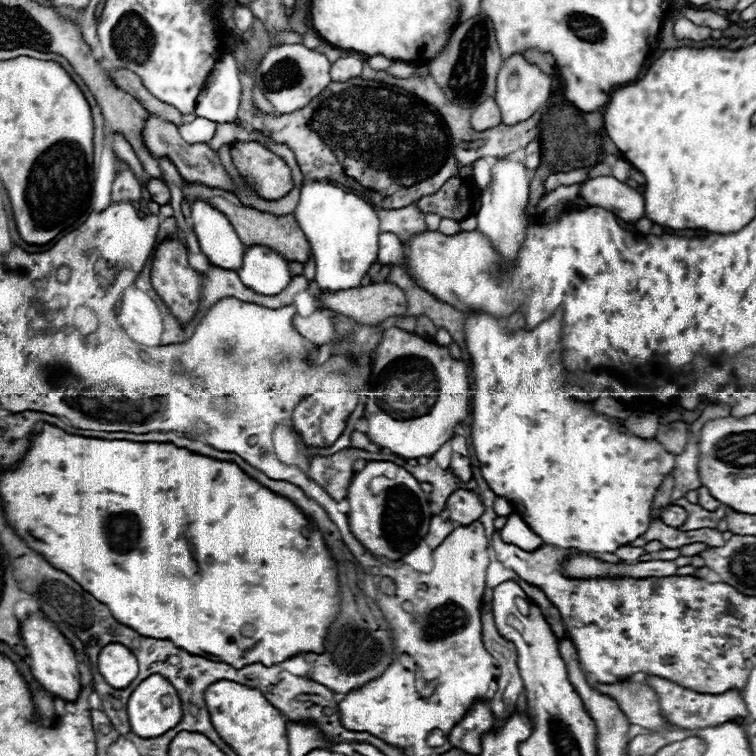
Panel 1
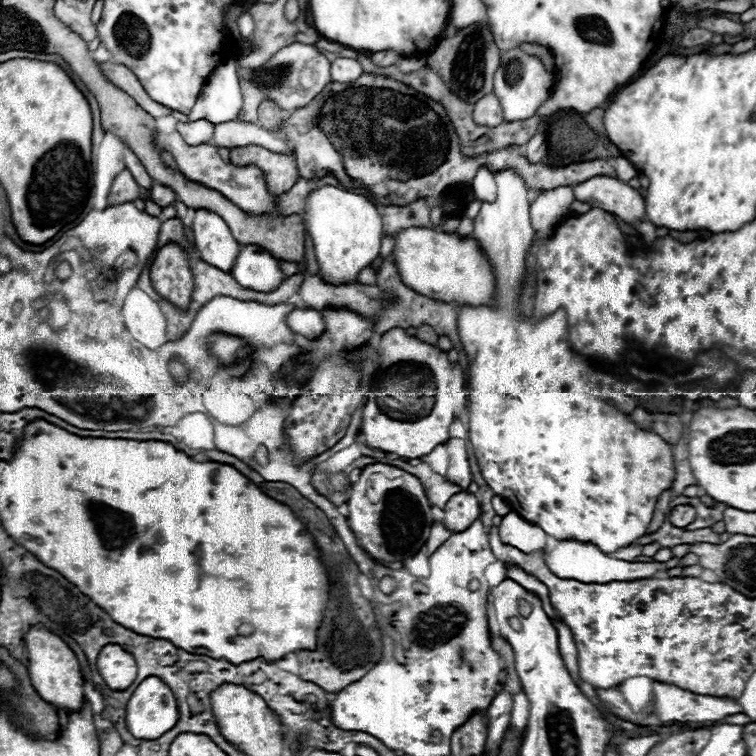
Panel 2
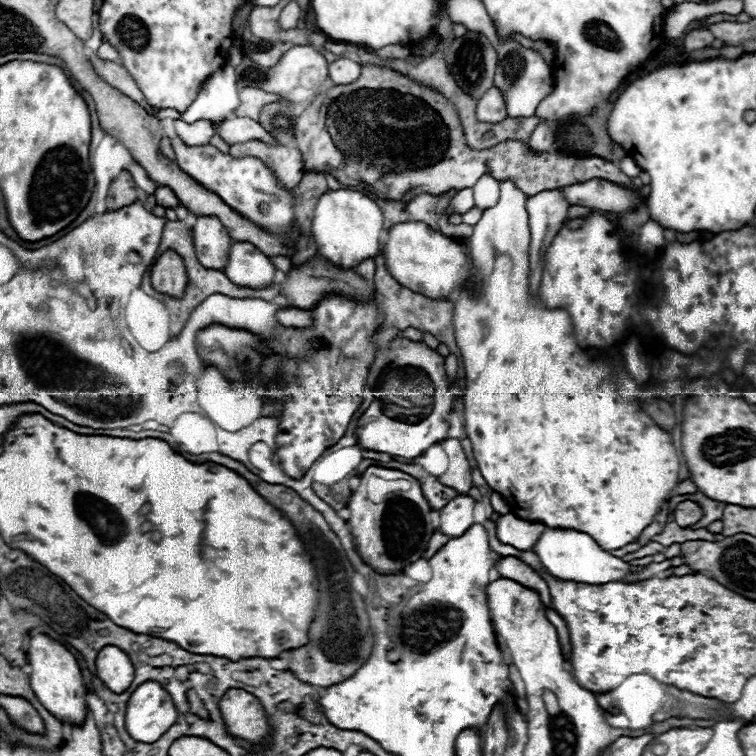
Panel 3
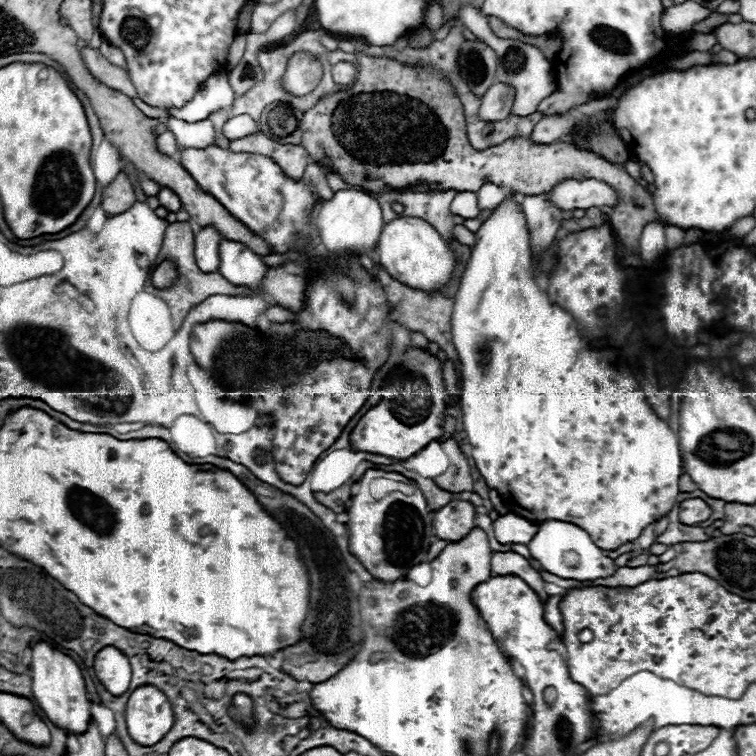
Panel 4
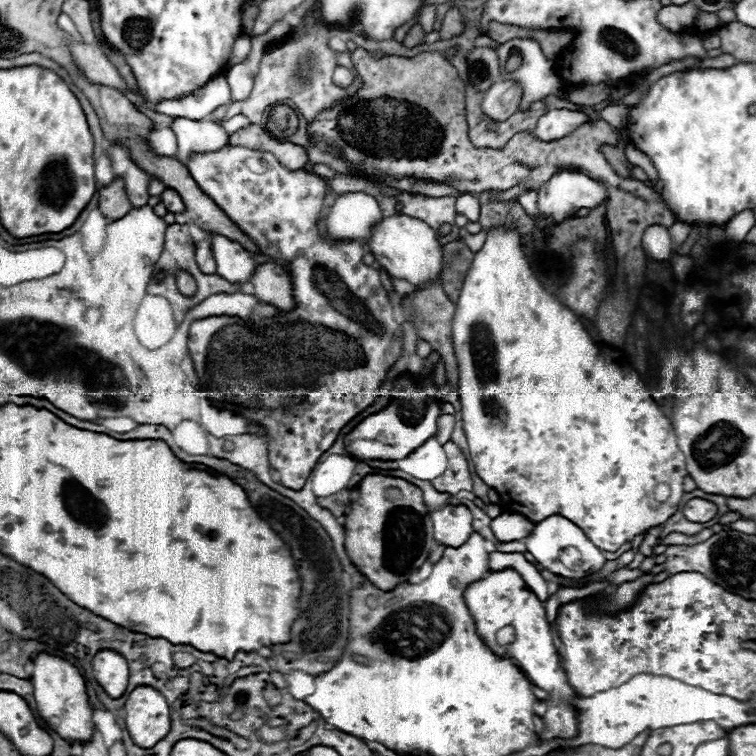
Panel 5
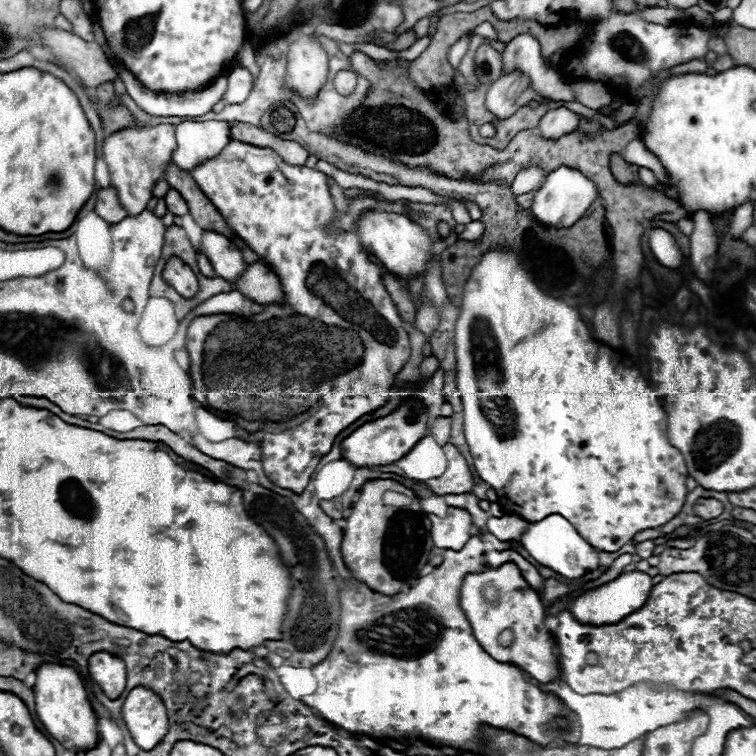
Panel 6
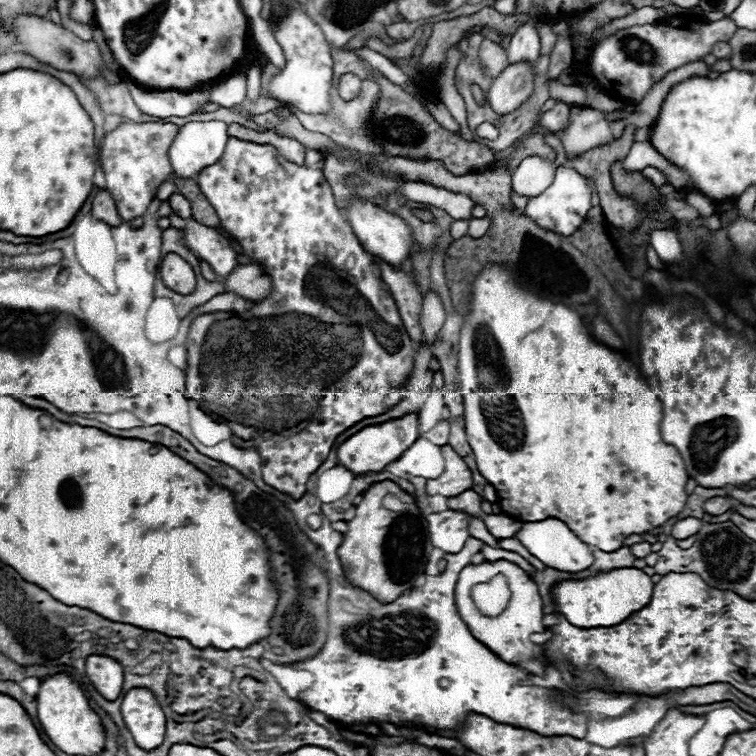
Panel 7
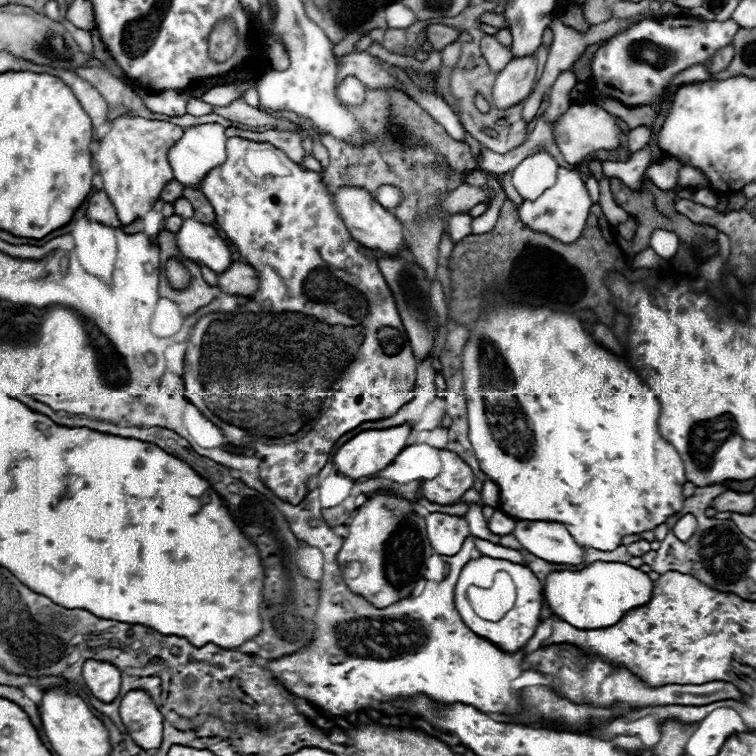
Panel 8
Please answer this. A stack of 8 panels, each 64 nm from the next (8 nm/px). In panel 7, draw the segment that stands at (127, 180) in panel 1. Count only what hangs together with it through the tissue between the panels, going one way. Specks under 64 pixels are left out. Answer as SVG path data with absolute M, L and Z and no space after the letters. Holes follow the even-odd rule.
M100 190L94 200L92 200L92 216L106 222L108 226L120 226L122 218L114 206L114 200L110 198L110 194L106 190Z

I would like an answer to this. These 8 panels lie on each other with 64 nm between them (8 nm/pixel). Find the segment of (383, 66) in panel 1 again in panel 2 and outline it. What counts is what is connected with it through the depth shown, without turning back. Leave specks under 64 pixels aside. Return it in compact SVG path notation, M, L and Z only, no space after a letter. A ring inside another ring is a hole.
M382 50L382 52L374 52L372 54L374 56L374 64L378 64L378 66L388 66L388 64L396 64L396 62L400 62L402 60L402 56L398 54L398 52L394 52L394 50Z

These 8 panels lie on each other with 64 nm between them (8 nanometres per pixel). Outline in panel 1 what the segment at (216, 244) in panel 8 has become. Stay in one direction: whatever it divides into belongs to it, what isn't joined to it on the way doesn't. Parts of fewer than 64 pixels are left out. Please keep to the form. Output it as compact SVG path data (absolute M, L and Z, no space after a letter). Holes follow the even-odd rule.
M248 246L242 266L236 272L242 284L258 294L278 294L292 278L288 262L266 246Z

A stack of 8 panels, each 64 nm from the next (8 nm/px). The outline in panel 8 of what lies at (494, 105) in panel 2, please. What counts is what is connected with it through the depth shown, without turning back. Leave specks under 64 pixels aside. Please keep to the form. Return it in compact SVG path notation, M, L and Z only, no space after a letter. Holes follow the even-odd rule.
M536 56L512 58L494 82L494 90L492 90L494 104L504 110L526 100L534 86L536 66L538 66Z

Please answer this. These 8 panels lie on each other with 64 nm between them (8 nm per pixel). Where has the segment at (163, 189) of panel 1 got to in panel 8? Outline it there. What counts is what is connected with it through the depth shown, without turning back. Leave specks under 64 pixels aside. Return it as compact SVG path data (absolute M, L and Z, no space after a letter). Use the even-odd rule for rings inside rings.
M178 198L174 202L174 212L180 216L180 218L194 218L194 208L190 206L190 202L186 202L186 198Z

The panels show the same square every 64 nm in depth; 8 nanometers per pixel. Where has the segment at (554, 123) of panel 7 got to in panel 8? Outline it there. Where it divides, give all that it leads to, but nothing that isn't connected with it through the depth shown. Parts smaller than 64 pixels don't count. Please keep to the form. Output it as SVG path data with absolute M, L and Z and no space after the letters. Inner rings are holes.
M562 72L558 78L556 78L556 82L552 84L552 88L550 88L550 94L548 94L548 102L550 102L550 106L546 108L546 112L544 112L544 118L548 120L548 122L554 122L560 114L564 114L568 108L570 108L570 90L576 86L576 76L574 76L574 72Z

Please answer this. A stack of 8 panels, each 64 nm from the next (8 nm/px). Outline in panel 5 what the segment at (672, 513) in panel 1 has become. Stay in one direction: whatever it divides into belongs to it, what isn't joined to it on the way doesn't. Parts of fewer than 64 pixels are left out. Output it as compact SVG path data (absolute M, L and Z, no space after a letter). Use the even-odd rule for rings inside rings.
M694 498L690 502L686 502L684 506L684 516L692 522L708 522L718 514L718 506L710 500L702 500L702 498Z

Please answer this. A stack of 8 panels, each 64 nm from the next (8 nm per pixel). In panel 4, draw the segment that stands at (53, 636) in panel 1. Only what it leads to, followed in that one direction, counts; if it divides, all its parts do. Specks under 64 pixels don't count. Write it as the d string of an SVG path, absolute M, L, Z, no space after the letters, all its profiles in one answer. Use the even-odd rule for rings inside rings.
M38 642L32 650L30 676L32 676L32 694L38 706L48 716L48 720L54 722L58 728L62 728L64 732L84 734L90 724L90 702L86 698L86 684L76 662L70 656L50 648L46 642Z

